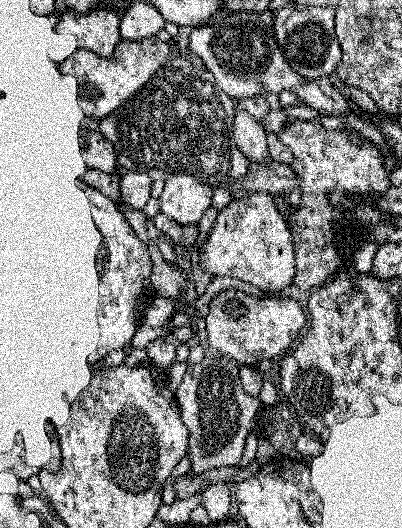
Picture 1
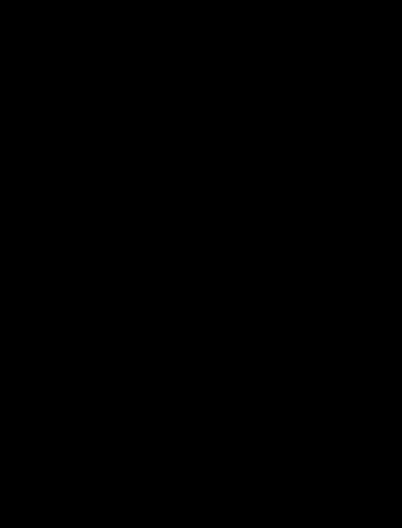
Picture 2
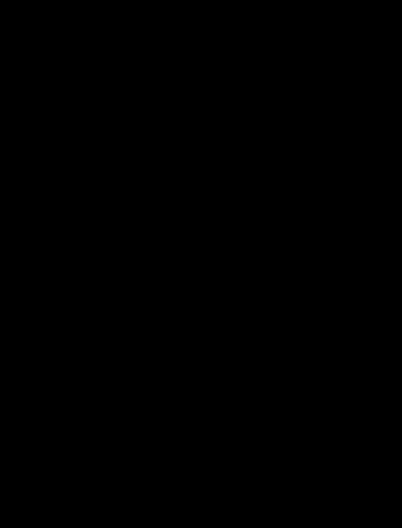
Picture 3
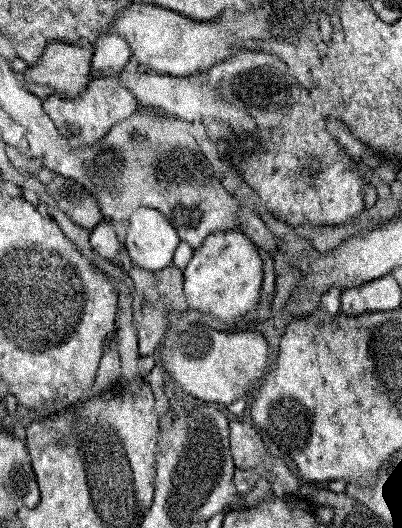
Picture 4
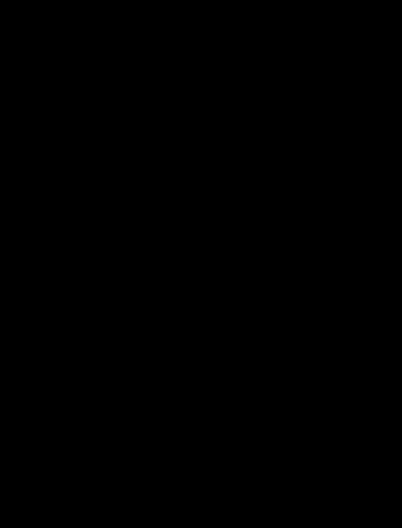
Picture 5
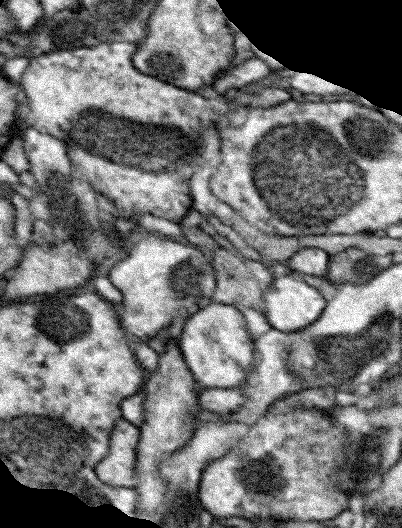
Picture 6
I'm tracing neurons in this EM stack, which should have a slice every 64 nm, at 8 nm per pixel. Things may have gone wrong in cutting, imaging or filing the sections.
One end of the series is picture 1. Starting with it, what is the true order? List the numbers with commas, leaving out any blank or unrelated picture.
1, 4, 6

